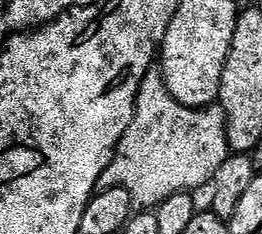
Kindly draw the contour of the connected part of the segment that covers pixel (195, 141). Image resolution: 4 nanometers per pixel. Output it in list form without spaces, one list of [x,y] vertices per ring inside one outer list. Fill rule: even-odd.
[[[147,72],[138,87],[134,117],[120,138],[109,166],[100,174],[98,188],[128,190],[131,205],[154,210],[172,194],[193,193],[213,181],[216,170],[231,155],[226,141],[226,115],[221,107],[189,108],[168,94],[162,73]]]

